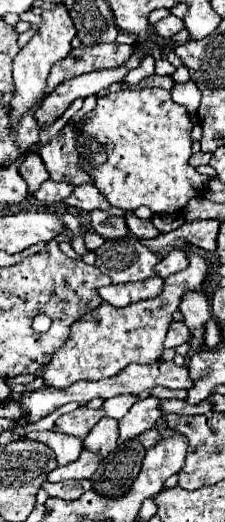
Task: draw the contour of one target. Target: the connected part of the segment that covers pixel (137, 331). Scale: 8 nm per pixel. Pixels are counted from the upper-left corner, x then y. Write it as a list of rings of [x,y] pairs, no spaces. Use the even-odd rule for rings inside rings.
[[[188,253],[188,269],[174,273],[164,279],[164,289],[154,299],[144,299],[126,307],[112,307],[108,303],[98,305],[90,315],[84,315],[78,323],[70,325],[70,335],[62,349],[54,351],[50,363],[42,369],[44,385],[54,389],[70,387],[76,381],[96,381],[104,377],[114,377],[130,363],[150,365],[160,359],[164,349],[164,337],[172,321],[172,313],[178,309],[180,299],[188,289],[200,291],[206,277],[206,261],[196,253]]]

